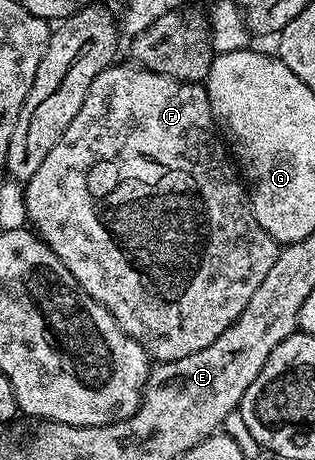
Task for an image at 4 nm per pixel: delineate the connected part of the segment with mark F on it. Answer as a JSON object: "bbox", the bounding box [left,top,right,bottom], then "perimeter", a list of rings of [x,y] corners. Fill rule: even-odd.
{"bbox":[25,63,281,363],"perimeter":[[[112,63],[108,69],[101,71],[101,75],[97,75],[97,79],[93,79],[93,87],[89,87],[89,95],[85,95],[81,111],[77,111],[73,123],[69,123],[65,135],[57,139],[57,147],[45,155],[33,179],[25,182],[27,220],[37,230],[44,244],[60,257],[65,267],[69,267],[69,275],[77,279],[80,287],[97,304],[104,305],[111,312],[121,331],[132,337],[146,351],[148,358],[159,363],[176,361],[185,359],[185,355],[193,355],[193,351],[209,347],[217,335],[224,333],[239,318],[241,311],[245,311],[245,303],[253,299],[253,291],[257,291],[265,275],[269,275],[281,246],[268,235],[265,227],[261,227],[261,223],[257,223],[253,215],[244,182],[229,156],[224,138],[217,132],[217,122],[211,114],[206,88],[202,84],[178,81],[131,63],[119,64]]]}

